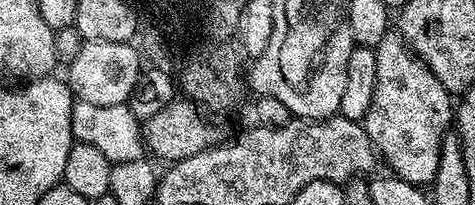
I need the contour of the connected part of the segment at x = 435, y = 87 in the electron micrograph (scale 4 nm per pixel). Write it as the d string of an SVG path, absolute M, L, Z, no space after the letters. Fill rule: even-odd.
M400 30L387 32L373 52L375 93L363 120L367 137L396 178L418 185L432 184L439 169L441 146L455 119L454 96L433 70L410 51Z

